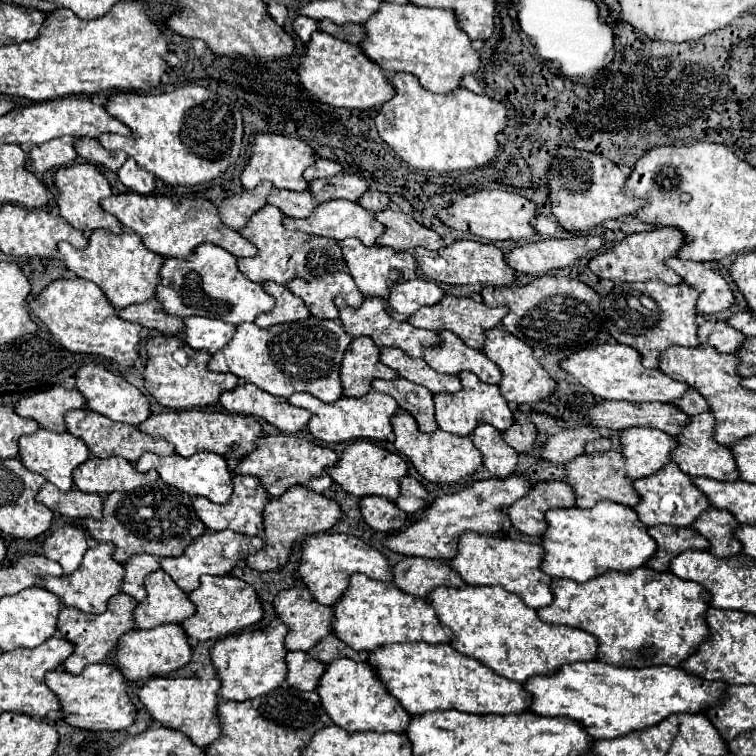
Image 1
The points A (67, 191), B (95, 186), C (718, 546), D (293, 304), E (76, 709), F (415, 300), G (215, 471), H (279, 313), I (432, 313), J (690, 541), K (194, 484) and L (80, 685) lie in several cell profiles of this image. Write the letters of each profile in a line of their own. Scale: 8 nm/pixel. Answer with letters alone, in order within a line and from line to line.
A B
C
D H
E L
F
G K
I
J

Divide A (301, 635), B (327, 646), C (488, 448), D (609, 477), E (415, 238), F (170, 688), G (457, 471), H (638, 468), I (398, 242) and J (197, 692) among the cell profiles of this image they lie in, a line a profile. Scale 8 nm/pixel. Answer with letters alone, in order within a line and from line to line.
A
B
C
D
E I
F J
G
H

